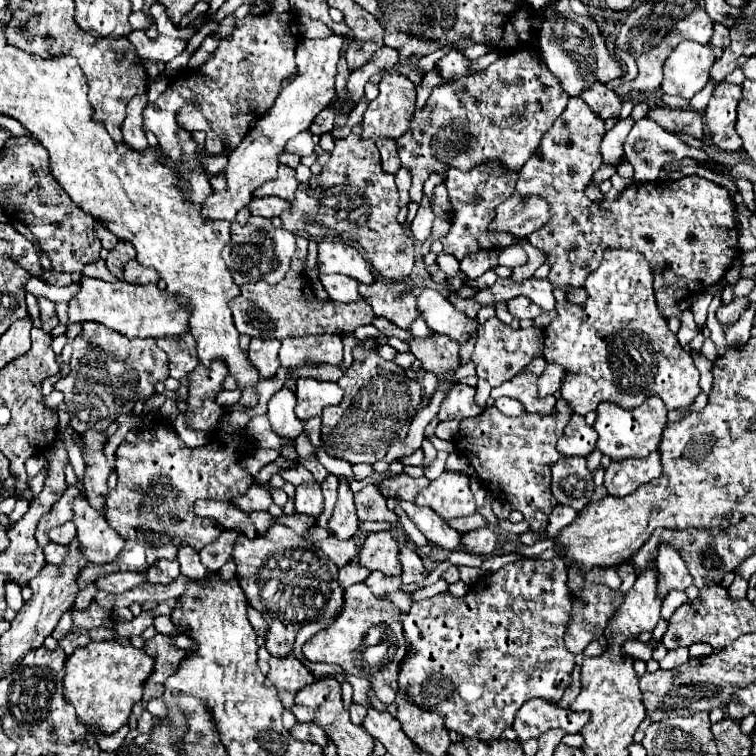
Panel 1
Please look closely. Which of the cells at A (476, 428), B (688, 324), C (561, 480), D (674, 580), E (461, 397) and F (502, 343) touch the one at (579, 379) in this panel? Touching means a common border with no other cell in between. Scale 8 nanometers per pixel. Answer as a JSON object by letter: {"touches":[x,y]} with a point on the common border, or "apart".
{"A":{"touches":[568,404]},"B":{"touches":[678,340]},"C":"apart","D":"apart","E":"apart","F":{"touches":[543,342]}}

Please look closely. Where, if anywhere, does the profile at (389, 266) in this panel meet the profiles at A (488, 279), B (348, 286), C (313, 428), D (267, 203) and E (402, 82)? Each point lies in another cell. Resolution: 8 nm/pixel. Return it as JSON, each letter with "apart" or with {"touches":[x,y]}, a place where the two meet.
{"A":"apart","B":"apart","C":"apart","D":{"touches":[285,209]},"E":{"touches":[368,139]}}

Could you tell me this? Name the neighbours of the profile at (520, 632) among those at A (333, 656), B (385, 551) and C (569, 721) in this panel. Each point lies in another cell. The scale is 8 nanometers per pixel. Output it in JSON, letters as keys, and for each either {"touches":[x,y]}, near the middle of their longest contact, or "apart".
{"A":{"touches":[403,633]},"B":"apart","C":{"touches":[527,701]}}

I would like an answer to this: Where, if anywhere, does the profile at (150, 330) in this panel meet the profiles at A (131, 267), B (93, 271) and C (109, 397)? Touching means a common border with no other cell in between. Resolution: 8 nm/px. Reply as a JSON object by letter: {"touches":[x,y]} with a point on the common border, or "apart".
{"A":{"touches":[138,283]},"B":{"touches":[99,278]},"C":{"touches":[117,331]}}

